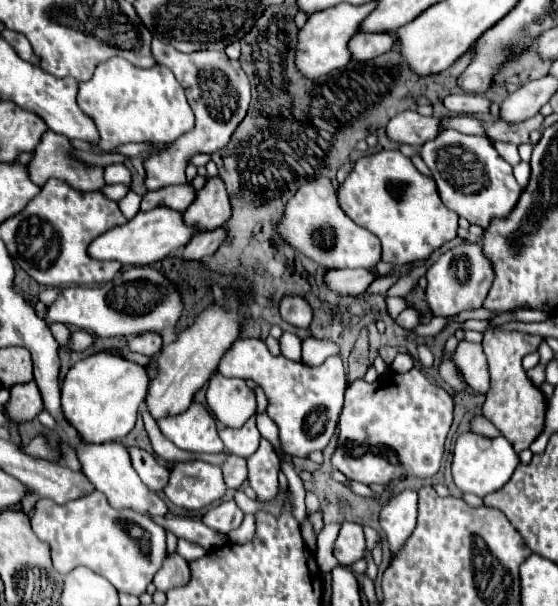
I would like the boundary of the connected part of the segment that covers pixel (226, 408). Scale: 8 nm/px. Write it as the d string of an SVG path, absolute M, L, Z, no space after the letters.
M216 372L206 390L206 406L228 428L240 428L256 414L256 394L242 378L224 378Z

